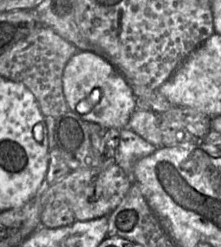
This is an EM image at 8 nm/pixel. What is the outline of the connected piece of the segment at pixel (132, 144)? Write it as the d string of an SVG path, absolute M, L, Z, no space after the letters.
M123 128L120 130L120 143L116 148L115 162L130 179L133 179L135 163L139 159L151 155L157 148L133 130Z

